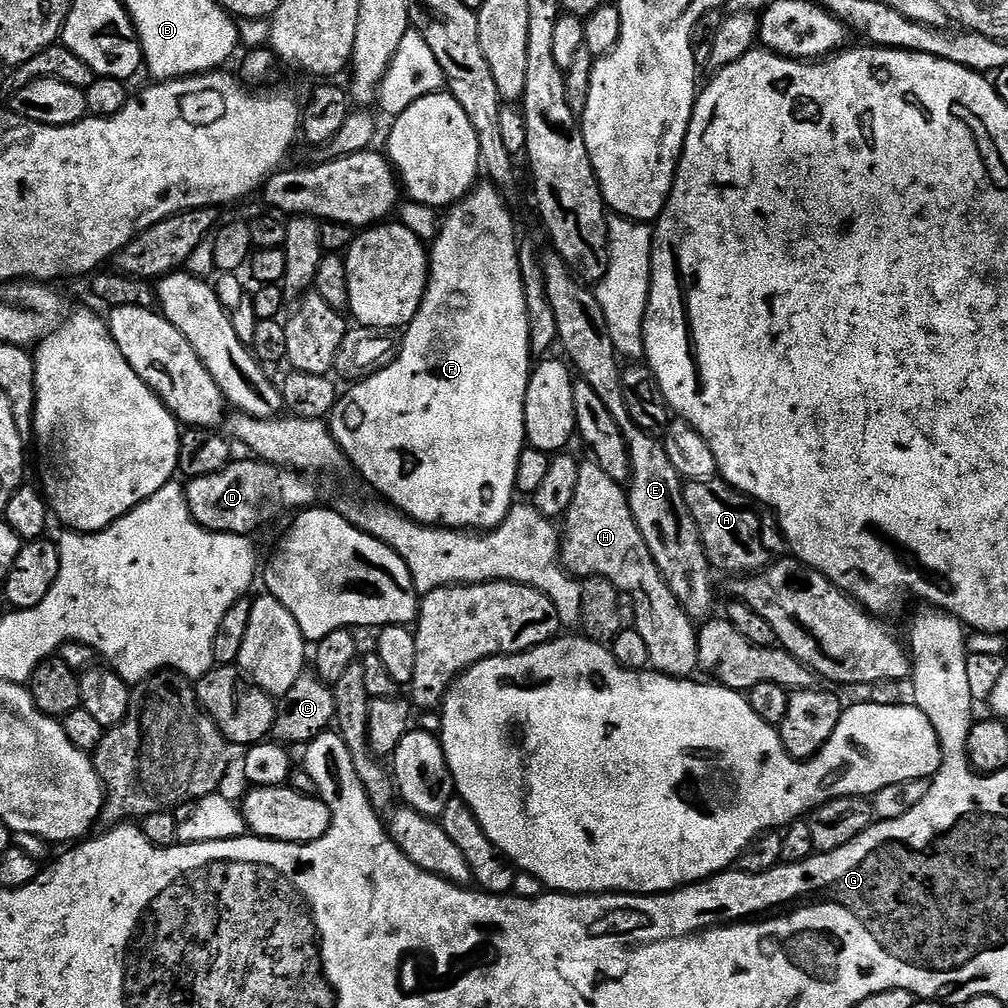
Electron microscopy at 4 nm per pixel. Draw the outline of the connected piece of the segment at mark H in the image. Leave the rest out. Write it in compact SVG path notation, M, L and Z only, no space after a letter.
M581 463L578 490L574 490L574 502L562 523L560 558L564 567L577 578L600 576L621 593L629 592L636 607L634 626L646 641L649 665L665 676L691 677L695 673L692 671L701 667L697 625L671 592L655 564L631 513L625 485L610 478L610 474L606 474L597 463Z

